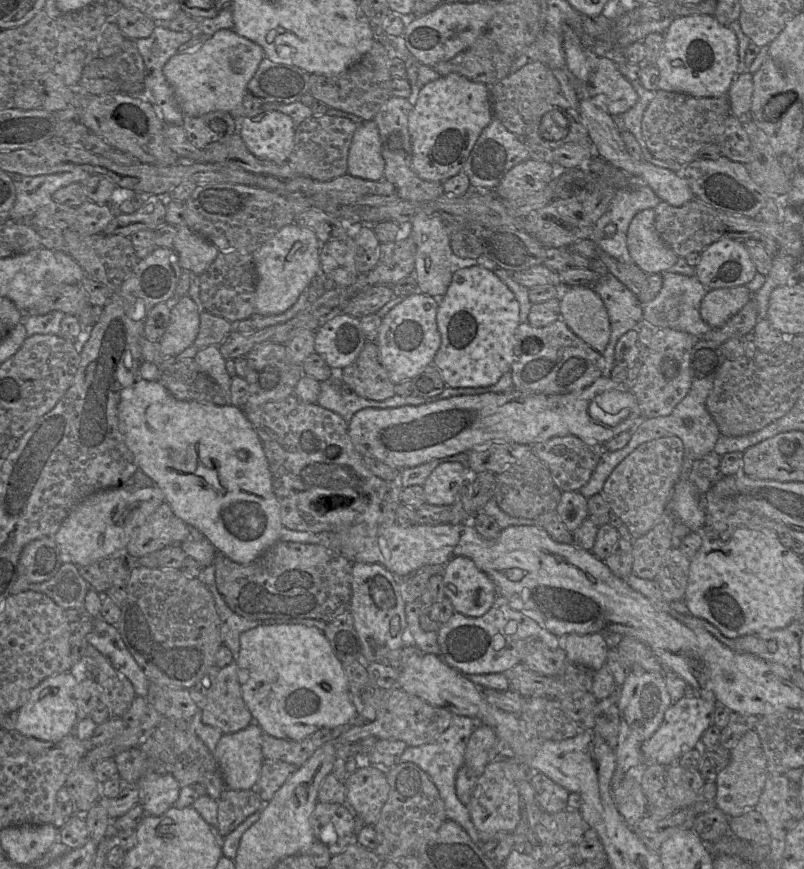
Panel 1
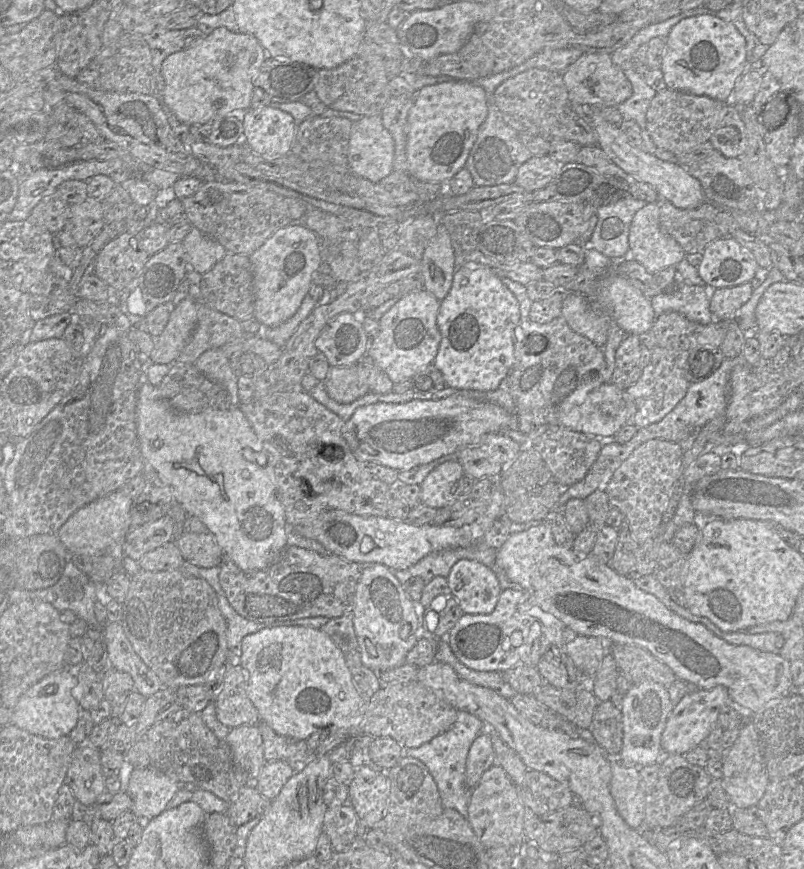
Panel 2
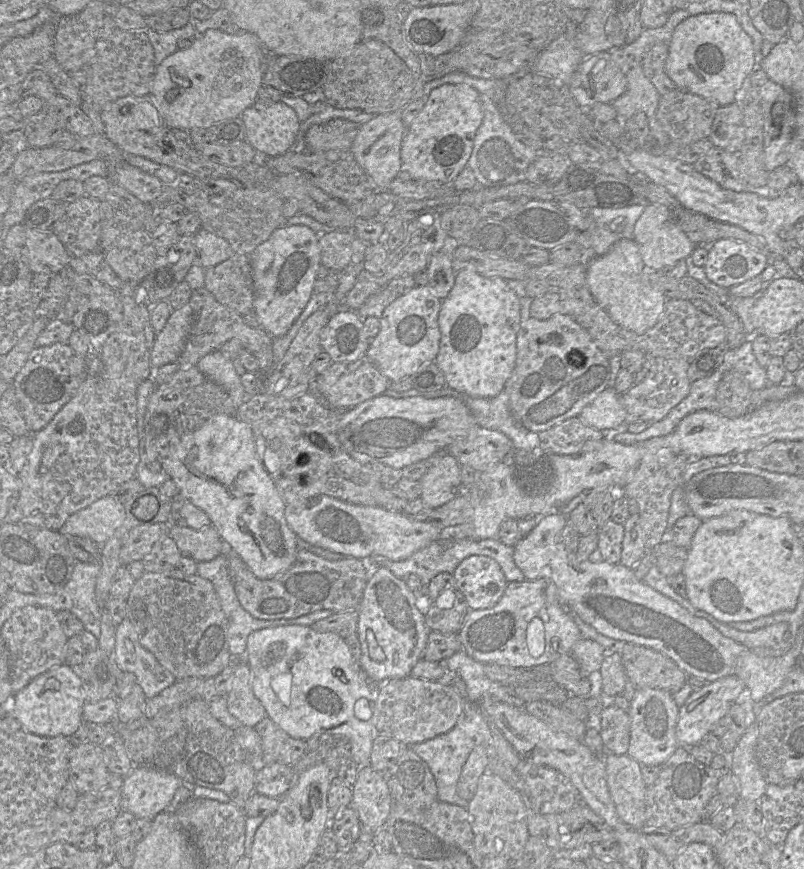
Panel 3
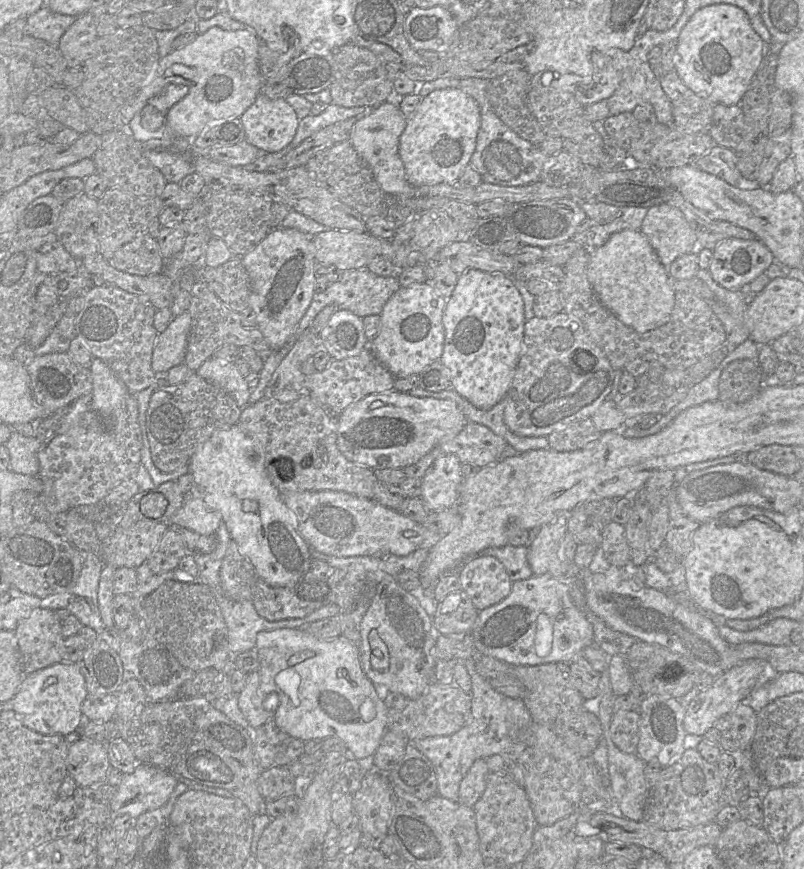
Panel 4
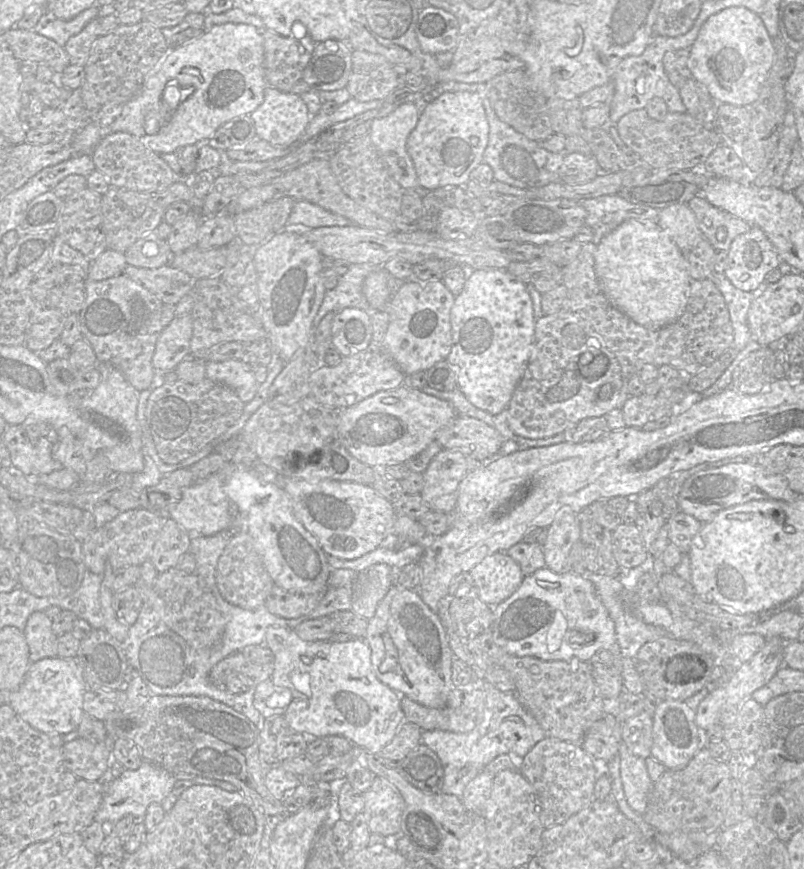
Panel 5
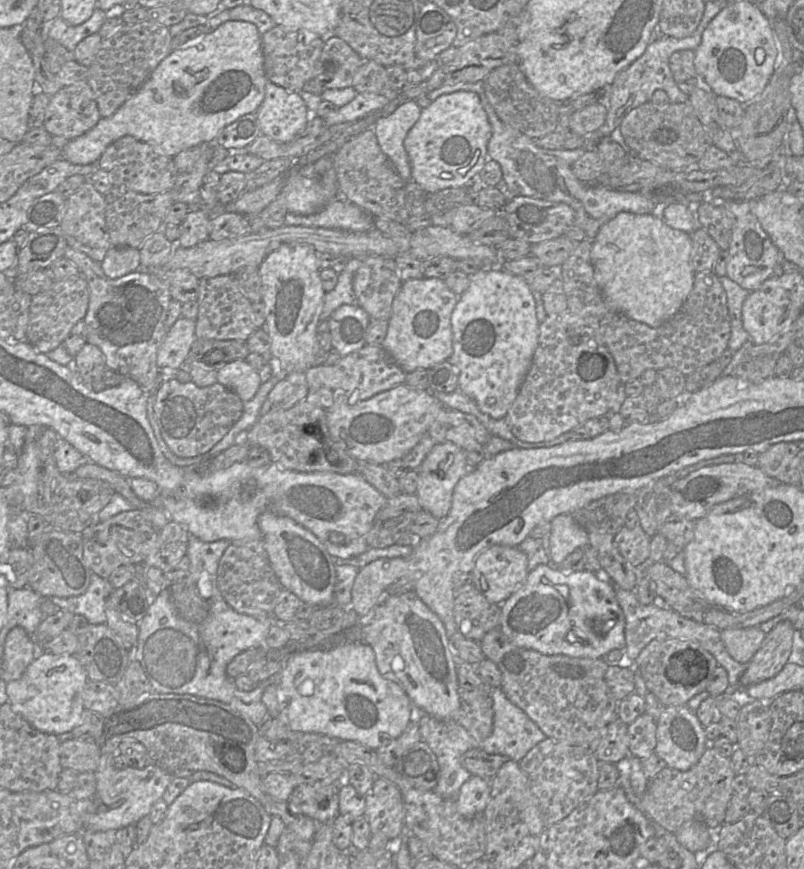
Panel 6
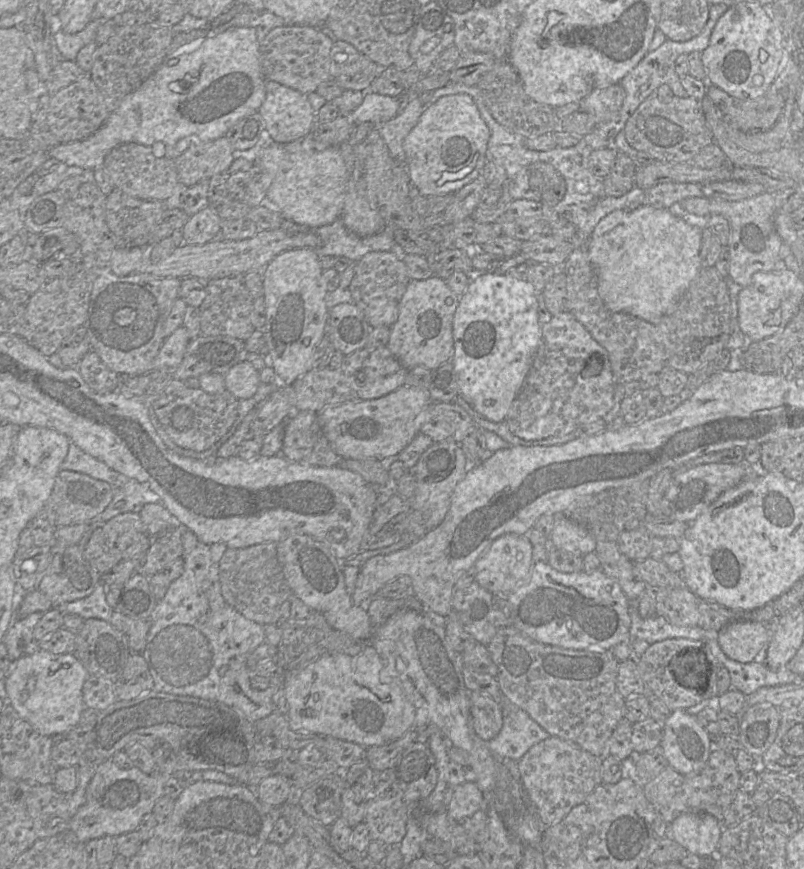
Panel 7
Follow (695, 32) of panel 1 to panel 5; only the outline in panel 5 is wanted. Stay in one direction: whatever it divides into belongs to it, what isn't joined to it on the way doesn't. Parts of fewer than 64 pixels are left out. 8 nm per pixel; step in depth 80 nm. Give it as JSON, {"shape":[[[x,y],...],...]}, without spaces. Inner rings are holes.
{"shape":[[[731,6],[711,15],[689,48],[688,67],[718,103],[746,106],[759,94],[774,59],[775,49],[762,19],[743,6]]]}

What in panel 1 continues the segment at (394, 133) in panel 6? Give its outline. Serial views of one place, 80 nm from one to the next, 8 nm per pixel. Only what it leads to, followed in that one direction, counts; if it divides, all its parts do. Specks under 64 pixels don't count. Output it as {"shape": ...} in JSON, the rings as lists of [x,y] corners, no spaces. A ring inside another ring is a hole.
{"shape":[[[373,120],[357,125],[347,161],[347,173],[370,181],[384,178],[385,161],[381,153],[379,130]]]}

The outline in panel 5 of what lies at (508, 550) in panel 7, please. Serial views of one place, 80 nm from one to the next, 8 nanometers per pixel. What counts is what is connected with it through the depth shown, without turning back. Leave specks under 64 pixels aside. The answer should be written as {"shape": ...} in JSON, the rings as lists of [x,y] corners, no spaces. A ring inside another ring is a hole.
{"shape":[[[506,552],[486,556],[469,575],[479,599],[490,607],[509,598],[524,578],[519,564]]]}

